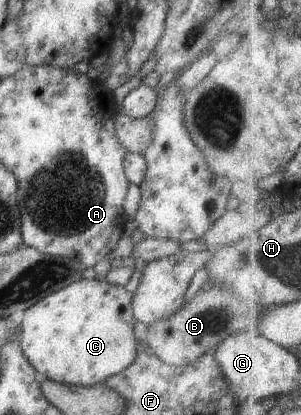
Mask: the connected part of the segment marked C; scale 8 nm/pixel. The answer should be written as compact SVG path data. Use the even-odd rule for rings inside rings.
M87 275L57 292L48 294L19 315L20 349L40 378L73 386L88 387L99 383L125 368L135 356L133 335L132 294L121 285Z

